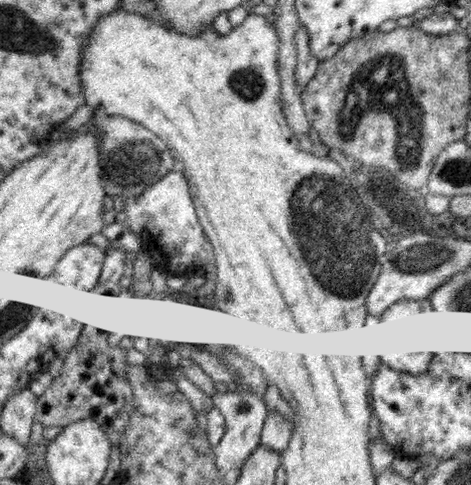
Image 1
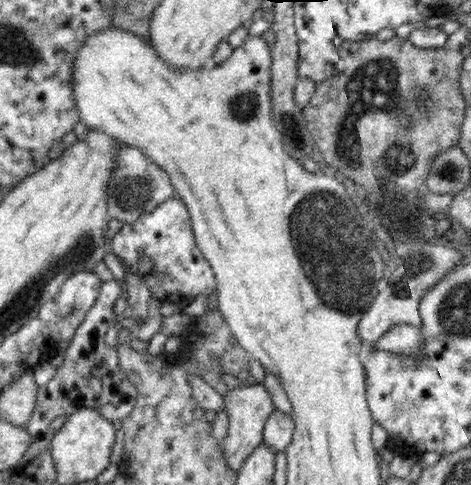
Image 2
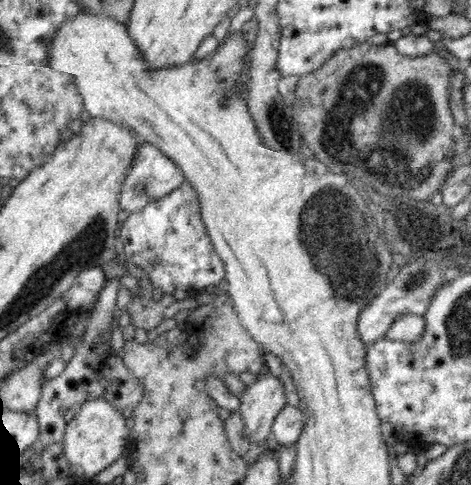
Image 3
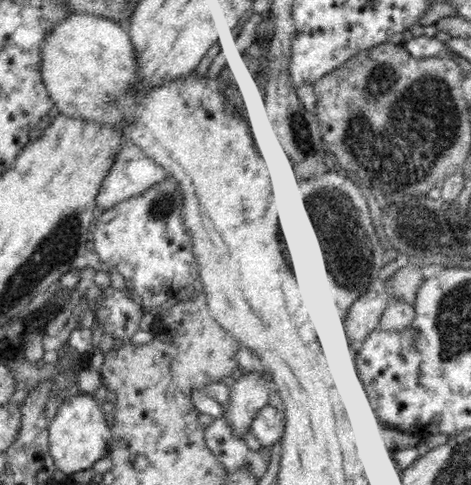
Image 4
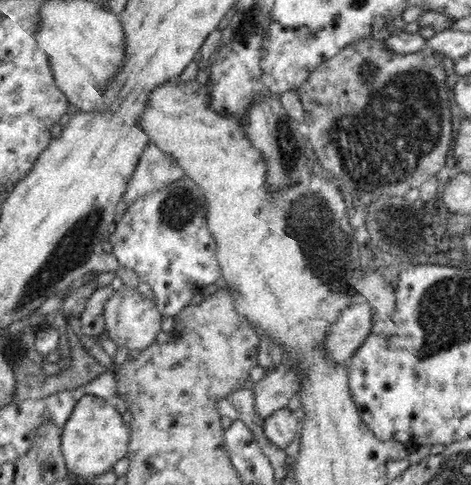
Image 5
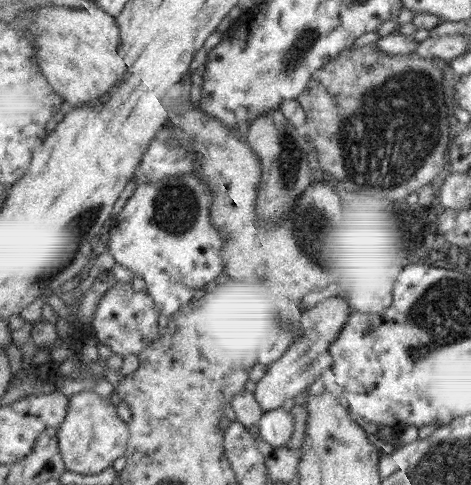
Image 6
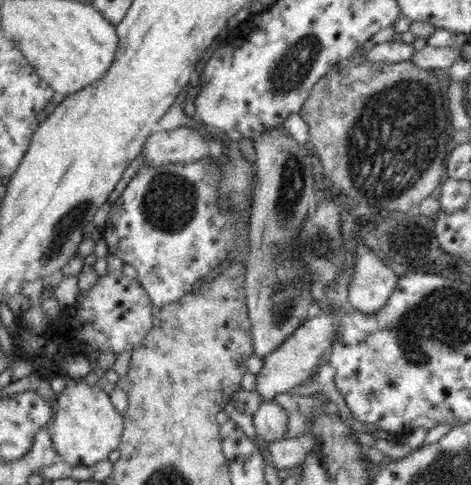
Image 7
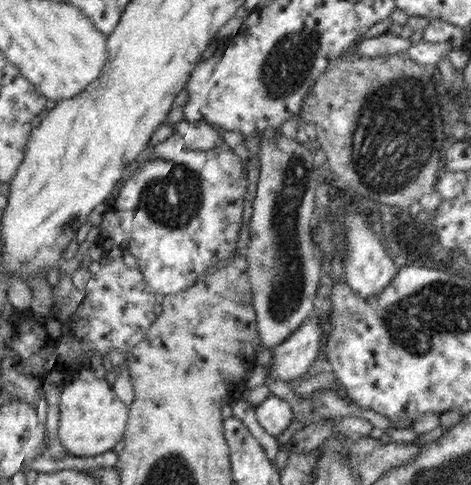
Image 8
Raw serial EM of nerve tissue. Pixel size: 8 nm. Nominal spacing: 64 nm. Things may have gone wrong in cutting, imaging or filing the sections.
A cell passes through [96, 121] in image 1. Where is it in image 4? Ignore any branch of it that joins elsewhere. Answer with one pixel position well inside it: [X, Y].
[133, 174]

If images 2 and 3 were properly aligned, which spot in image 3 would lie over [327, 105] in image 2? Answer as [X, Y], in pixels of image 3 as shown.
[313, 94]

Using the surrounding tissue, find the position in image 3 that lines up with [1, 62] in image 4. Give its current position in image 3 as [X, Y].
[0, 56]

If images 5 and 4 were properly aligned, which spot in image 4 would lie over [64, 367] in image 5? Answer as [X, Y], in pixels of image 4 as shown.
[52, 362]

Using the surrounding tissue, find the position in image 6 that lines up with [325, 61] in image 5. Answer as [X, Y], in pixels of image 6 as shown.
[327, 61]

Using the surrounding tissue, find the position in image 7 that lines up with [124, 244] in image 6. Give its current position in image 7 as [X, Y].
[119, 237]

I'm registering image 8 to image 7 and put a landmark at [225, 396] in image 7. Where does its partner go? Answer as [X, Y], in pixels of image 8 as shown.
[229, 388]

